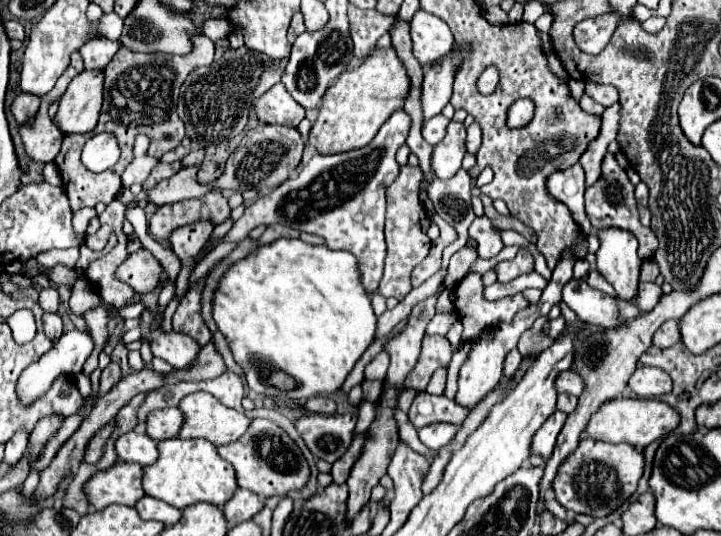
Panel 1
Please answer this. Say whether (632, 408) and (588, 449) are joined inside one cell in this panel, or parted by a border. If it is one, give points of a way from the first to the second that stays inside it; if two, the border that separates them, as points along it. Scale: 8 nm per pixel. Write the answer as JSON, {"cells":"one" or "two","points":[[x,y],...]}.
{"cells":"two","points":[[585,436],[599,441],[606,441],[609,443],[628,443],[629,445],[635,446],[635,449],[642,450]]}

